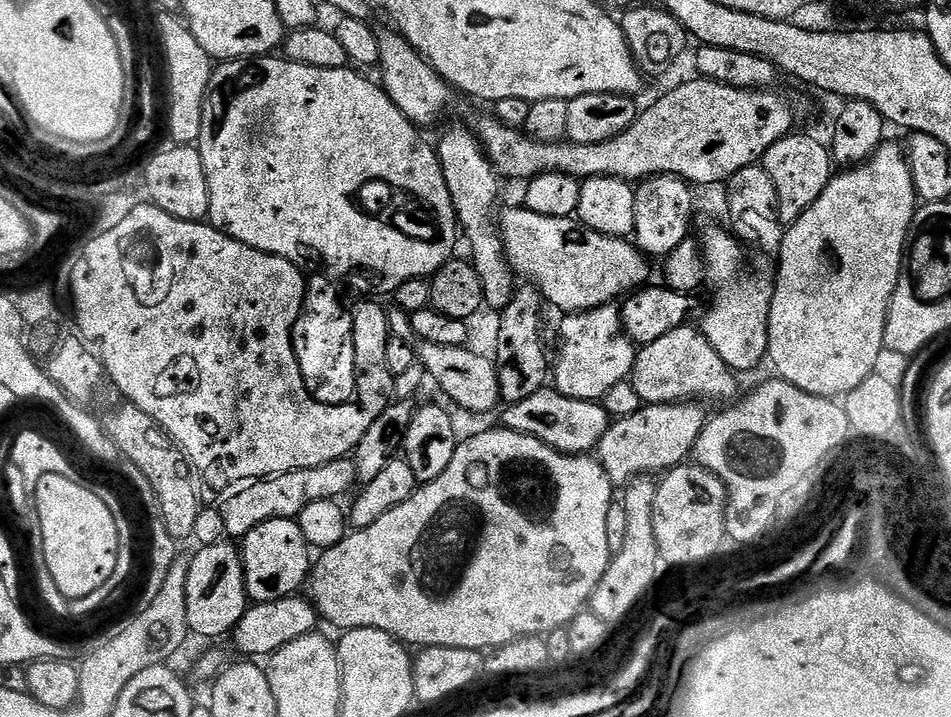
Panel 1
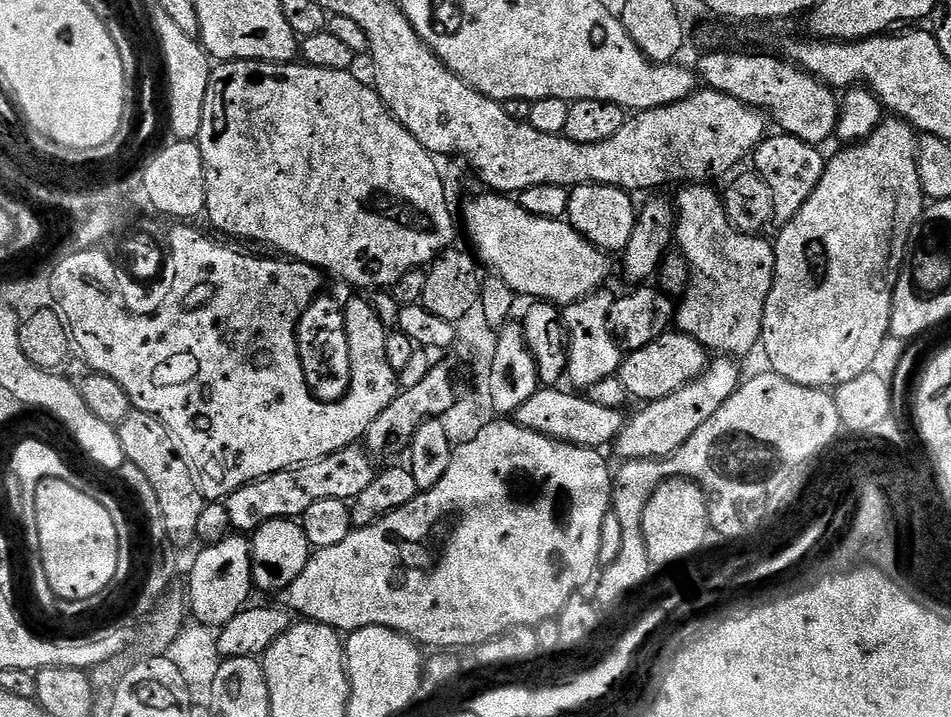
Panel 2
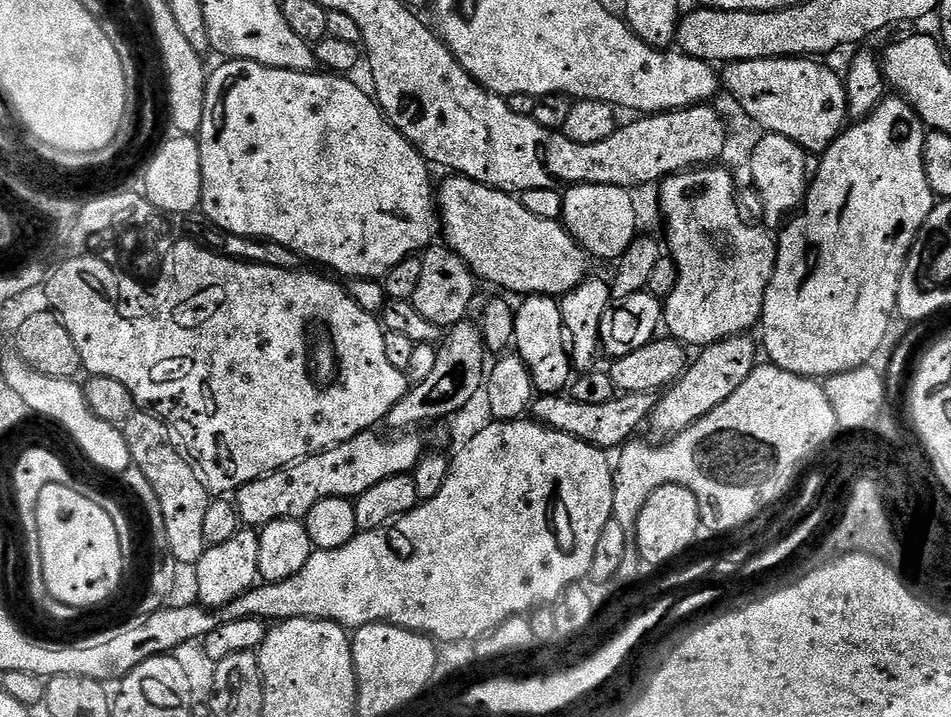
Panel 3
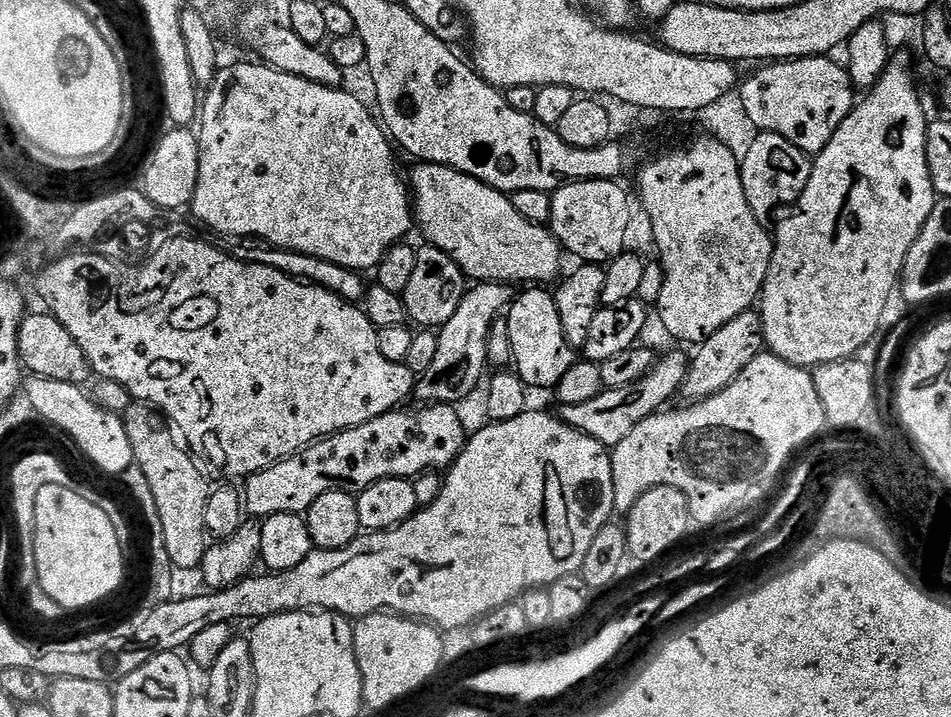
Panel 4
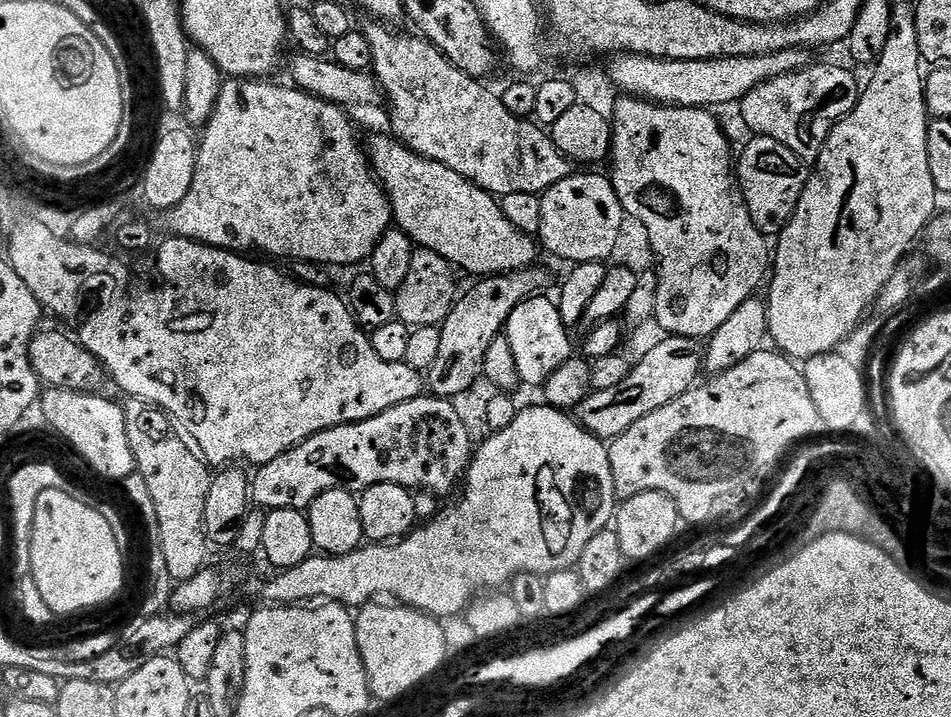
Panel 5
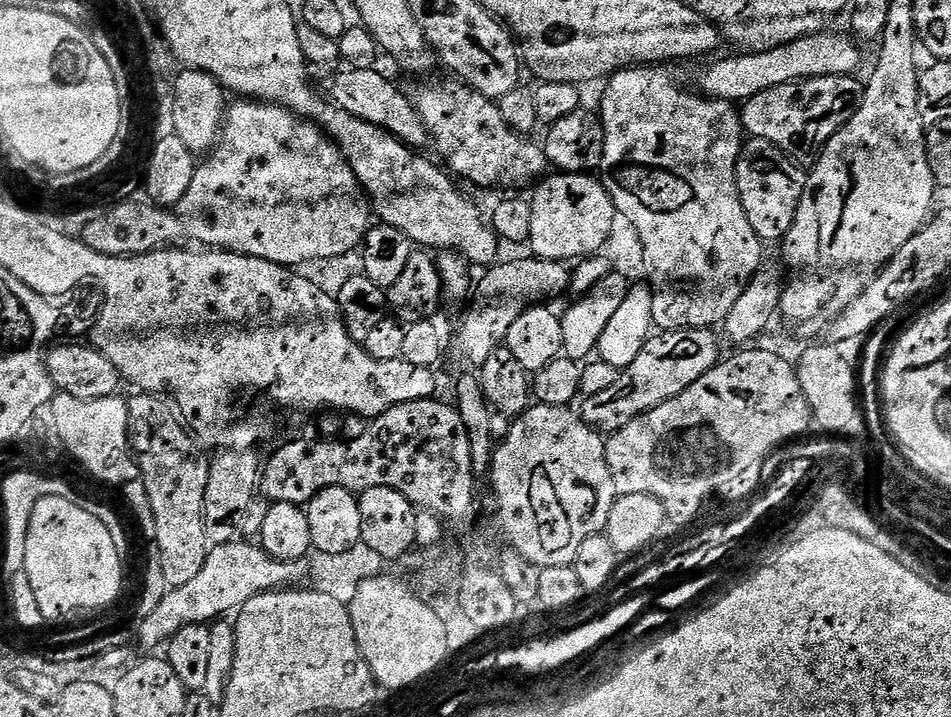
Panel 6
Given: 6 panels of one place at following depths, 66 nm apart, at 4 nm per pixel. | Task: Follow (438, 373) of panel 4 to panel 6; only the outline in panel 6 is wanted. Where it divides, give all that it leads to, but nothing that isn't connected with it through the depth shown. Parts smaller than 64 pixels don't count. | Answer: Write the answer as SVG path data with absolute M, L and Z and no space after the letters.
M508 260L505 264L496 262L487 269L484 277L477 279L470 303L463 309L464 317L460 320L460 329L456 340L460 343L460 352L473 366L479 366L494 354L494 350L507 341L510 326L526 314L526 310L547 305L548 300L569 291L572 273L569 265L563 260Z

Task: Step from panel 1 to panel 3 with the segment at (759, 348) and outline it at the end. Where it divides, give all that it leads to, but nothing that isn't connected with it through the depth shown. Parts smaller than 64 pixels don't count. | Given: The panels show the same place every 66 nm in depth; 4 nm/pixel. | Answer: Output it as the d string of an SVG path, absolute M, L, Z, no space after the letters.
M701 166L689 168L687 172L675 172L673 176L667 176L666 179L660 181L658 191L660 191L660 212L664 215L665 226L668 227L668 244L666 240L666 248L671 255L672 261L678 266L678 282L674 286L672 293L663 301L662 324L666 330L668 327L667 335L689 349L699 350L709 348L711 344L717 344L719 340L728 340L731 336L743 336L751 333L753 331L751 328L755 324L757 327L764 315L766 290L770 286L770 278L774 274L774 266L776 265L777 241L774 239L773 233L759 223L756 223L757 225L747 224L744 221L746 216L738 199L738 189L732 180L731 174L724 166Z

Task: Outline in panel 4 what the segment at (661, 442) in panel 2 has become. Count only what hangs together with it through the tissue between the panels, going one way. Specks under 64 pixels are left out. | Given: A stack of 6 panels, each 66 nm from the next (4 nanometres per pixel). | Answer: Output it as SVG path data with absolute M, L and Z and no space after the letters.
M749 310L744 312L734 322L726 322L718 334L706 338L703 344L695 349L696 357L691 357L688 365L688 374L680 385L679 395L685 396L685 401L699 402L726 390L754 358L758 358L765 351L764 323L760 320L759 311Z

